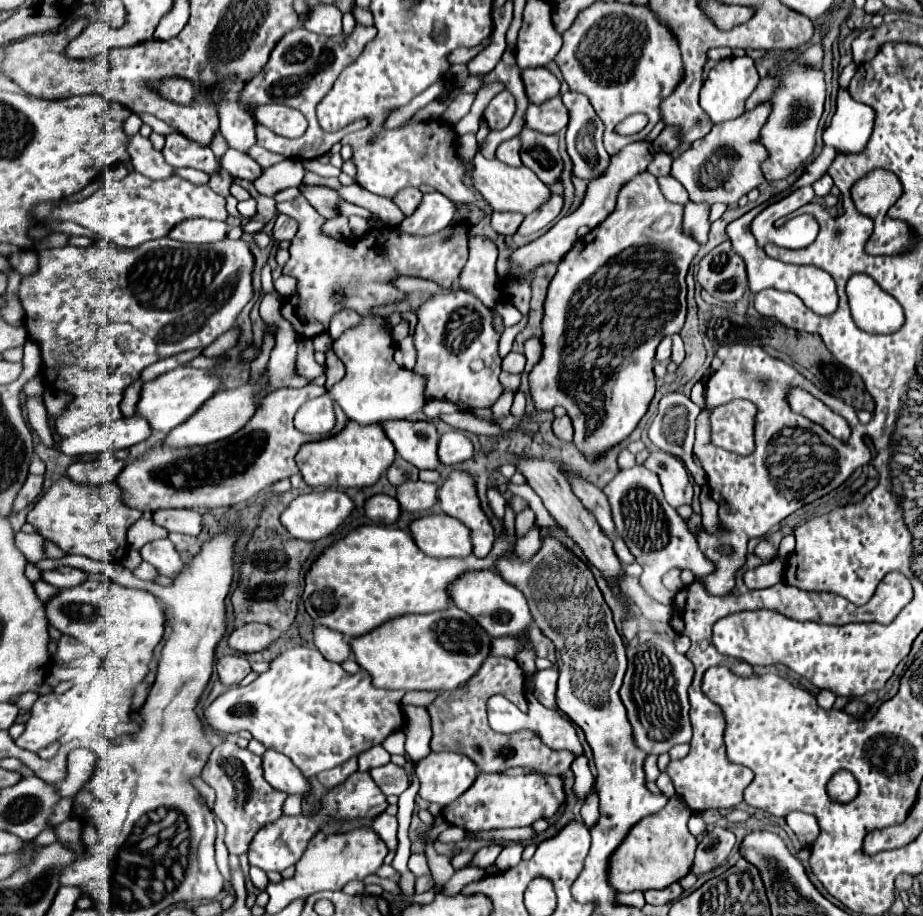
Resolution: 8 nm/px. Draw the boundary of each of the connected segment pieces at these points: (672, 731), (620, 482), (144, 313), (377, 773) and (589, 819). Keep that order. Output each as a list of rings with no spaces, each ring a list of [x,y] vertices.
[[[654,636],[644,644],[628,648],[628,670],[620,688],[620,698],[628,710],[634,744],[646,754],[660,756],[676,744],[690,742],[692,724],[688,718],[688,688],[692,676],[692,662],[684,654],[678,654],[674,642],[666,636]]]
[[[636,464],[634,468],[620,470],[616,478],[604,488],[608,502],[612,506],[612,516],[618,536],[626,542],[636,562],[644,568],[640,576],[640,586],[660,604],[672,604],[675,594],[662,586],[662,576],[672,568],[688,568],[696,576],[708,576],[714,572],[714,564],[700,552],[694,534],[678,512],[664,500],[658,476],[648,468]]]
[[[158,238],[152,242],[144,242],[142,246],[136,248],[122,248],[116,246],[112,242],[104,242],[104,240],[96,240],[92,242],[88,248],[76,248],[76,246],[64,246],[64,248],[50,248],[50,250],[42,250],[38,252],[40,262],[40,270],[36,270],[36,274],[32,274],[32,278],[22,278],[20,282],[20,302],[22,308],[26,312],[24,316],[24,328],[28,332],[28,338],[34,340],[40,346],[40,354],[42,354],[42,378],[46,380],[46,384],[52,390],[60,390],[62,394],[72,396],[72,400],[68,402],[68,406],[64,408],[64,414],[60,414],[60,418],[56,418],[56,432],[62,438],[68,438],[72,434],[78,434],[80,430],[86,430],[88,426],[94,424],[108,424],[114,422],[118,418],[122,418],[122,412],[118,408],[118,404],[122,402],[122,394],[124,390],[136,382],[142,374],[142,370],[162,358],[174,356],[178,352],[184,350],[194,350],[194,348],[206,348],[208,344],[212,344],[220,334],[228,332],[234,324],[236,318],[240,314],[240,310],[250,302],[252,298],[252,268],[254,268],[254,256],[250,252],[250,244],[244,240],[222,240],[210,246],[196,246],[196,244],[186,244],[186,242],[176,242],[172,238]]]
[[[388,762],[384,766],[378,766],[378,768],[372,768],[370,776],[374,778],[374,782],[380,786],[380,790],[386,796],[390,796],[390,794],[400,796],[410,784],[410,778],[408,778],[406,770],[402,766],[392,764],[392,762]]]
[[[596,793],[591,794],[583,803],[581,808],[581,818],[589,828],[594,825],[599,818],[599,799]]]

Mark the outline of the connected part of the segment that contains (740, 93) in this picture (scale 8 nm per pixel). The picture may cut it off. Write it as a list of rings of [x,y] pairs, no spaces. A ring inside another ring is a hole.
[[[750,56],[720,60],[708,72],[708,78],[702,84],[702,90],[700,90],[700,106],[710,116],[710,120],[714,124],[726,122],[726,120],[732,120],[732,118],[738,118],[740,114],[744,114],[744,104],[750,98],[750,94],[754,92],[754,88],[758,86],[758,80],[760,80],[760,76],[758,76],[756,66],[754,66],[754,60]]]

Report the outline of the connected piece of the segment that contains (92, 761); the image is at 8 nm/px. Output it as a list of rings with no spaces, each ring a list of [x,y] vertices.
[[[72,752],[72,754],[68,754],[66,776],[52,786],[56,786],[56,790],[60,790],[62,798],[72,796],[92,776],[94,766],[96,766],[96,756],[92,752]]]

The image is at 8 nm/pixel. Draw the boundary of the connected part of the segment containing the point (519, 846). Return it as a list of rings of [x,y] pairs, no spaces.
[[[512,842],[512,844],[508,844],[508,846],[502,850],[502,854],[498,856],[496,864],[498,864],[502,870],[510,870],[510,868],[514,868],[514,866],[522,860],[522,852],[524,852],[524,844],[522,844],[522,842]]]

